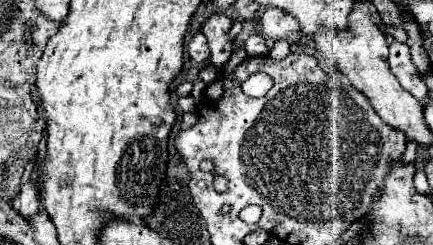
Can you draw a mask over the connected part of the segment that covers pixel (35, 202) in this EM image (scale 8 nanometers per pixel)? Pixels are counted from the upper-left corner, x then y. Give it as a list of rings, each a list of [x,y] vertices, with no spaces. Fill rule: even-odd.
[[[29,162],[27,170],[23,172],[21,178],[21,192],[17,198],[17,212],[23,218],[31,218],[33,214],[37,214],[41,210],[41,202],[39,202],[39,188],[35,184],[35,180],[31,180],[31,174],[35,170],[37,162]]]

